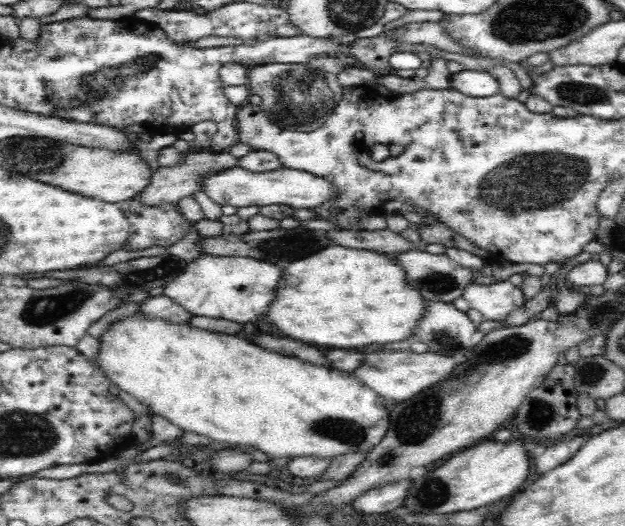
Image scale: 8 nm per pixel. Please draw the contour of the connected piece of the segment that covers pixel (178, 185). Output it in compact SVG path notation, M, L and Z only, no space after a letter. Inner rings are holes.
M192 149L183 153L181 157L183 157L183 160L177 166L165 166L165 168L161 166L157 169L157 172L153 173L152 182L136 196L136 199L143 206L174 204L181 200L181 198L190 196L192 192L201 191L202 182L210 174L238 166L238 158L231 155L229 150L224 150L223 152L219 152L219 154L213 154L208 150Z

